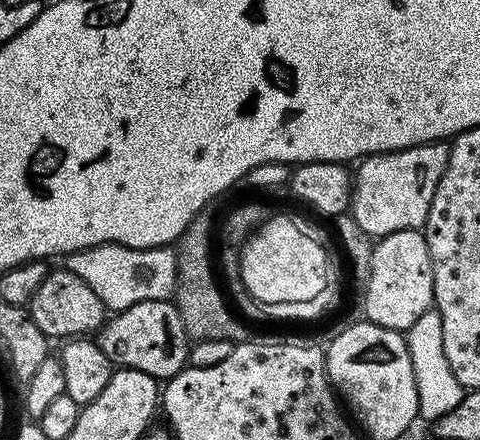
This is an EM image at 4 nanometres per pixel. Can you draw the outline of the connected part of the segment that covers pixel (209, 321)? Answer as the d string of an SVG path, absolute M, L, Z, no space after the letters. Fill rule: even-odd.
M209 209L199 212L176 243L178 260L178 285L176 305L184 320L186 333L194 340L228 340L232 343L249 342L251 327L236 317L219 279L216 277L216 262L210 259L210 233L215 233L216 218Z

